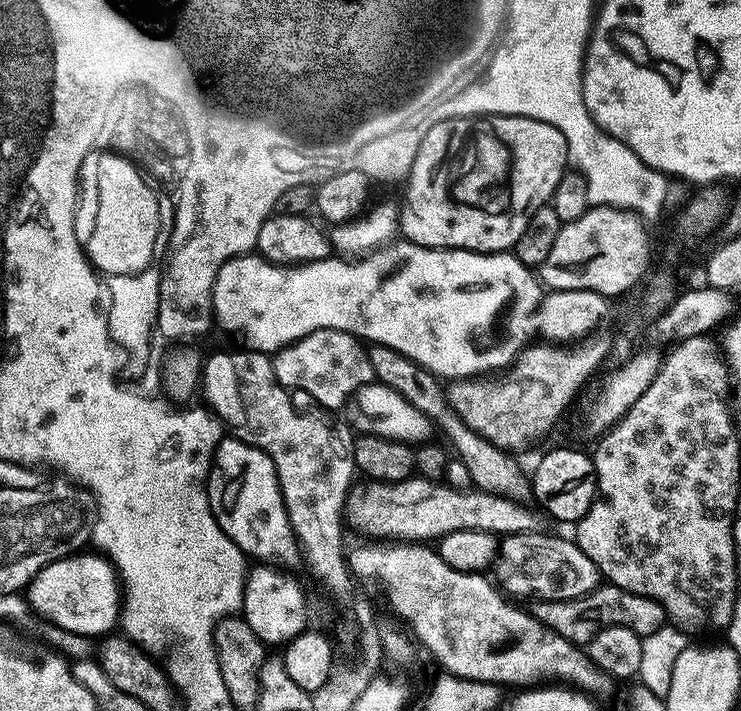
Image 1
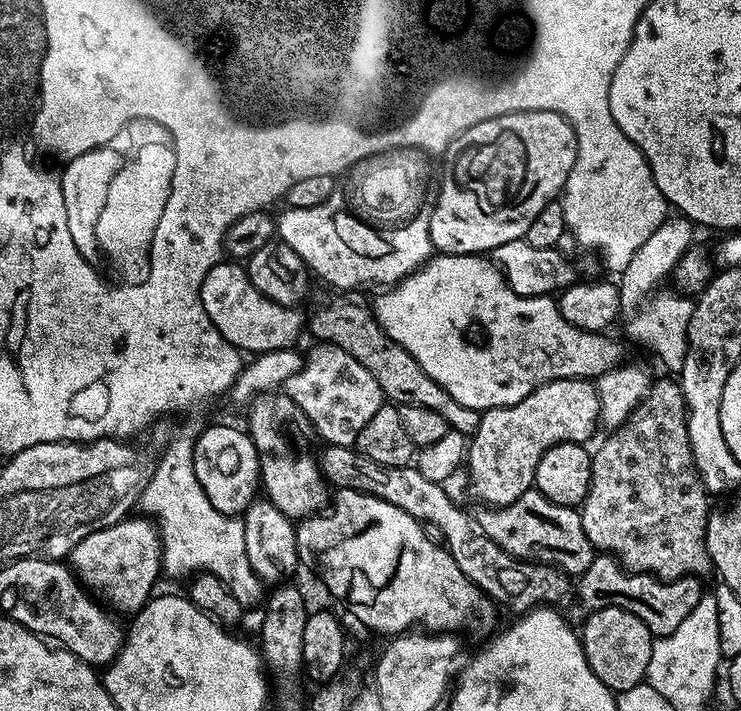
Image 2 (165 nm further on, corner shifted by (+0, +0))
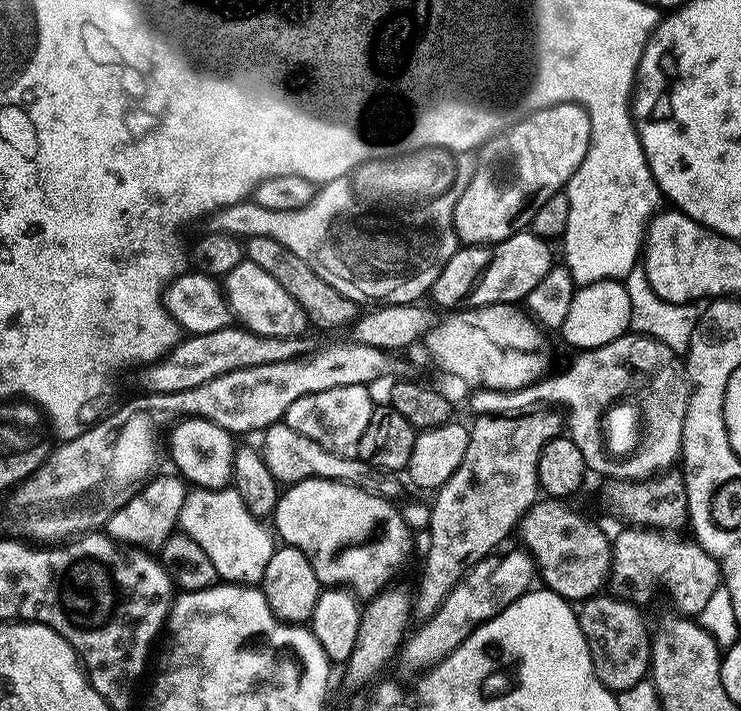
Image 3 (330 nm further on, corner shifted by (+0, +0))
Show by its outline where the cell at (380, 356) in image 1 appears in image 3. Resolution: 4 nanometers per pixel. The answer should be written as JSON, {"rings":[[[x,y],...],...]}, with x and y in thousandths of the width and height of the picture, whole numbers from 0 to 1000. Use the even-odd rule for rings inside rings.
{"rings":[[[336,332],[332,338],[332,364],[359,380],[359,385],[364,385],[364,391],[370,391],[370,397],[375,397],[375,402],[381,402],[381,408],[391,414],[391,419],[401,422],[422,457],[428,456],[432,461],[459,461],[463,456],[474,457],[479,451],[483,443],[482,423],[463,416],[456,408],[451,408],[451,402],[435,397],[425,380],[408,368],[408,363],[397,357],[397,352],[386,352],[381,340],[370,340],[370,335]]]}

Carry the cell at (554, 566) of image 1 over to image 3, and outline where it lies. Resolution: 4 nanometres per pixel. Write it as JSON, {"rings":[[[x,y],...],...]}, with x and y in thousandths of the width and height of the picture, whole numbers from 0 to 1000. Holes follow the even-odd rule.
{"rings":[[[386,595],[367,596],[356,603],[354,609],[354,640],[364,667],[370,667],[372,679],[379,684],[401,681],[409,675],[455,675],[463,681],[476,681],[494,695],[505,695],[520,700],[533,699],[534,675],[533,668],[522,664],[511,664],[509,658],[502,658],[494,650],[489,650],[480,641],[457,641],[440,627],[429,627],[424,616],[413,616],[413,610],[402,610]]]}

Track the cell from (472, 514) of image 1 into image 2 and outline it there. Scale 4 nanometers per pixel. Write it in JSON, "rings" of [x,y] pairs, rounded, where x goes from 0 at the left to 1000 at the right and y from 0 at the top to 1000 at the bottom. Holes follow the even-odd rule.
{"rings":[[[714,689],[687,709],[659,712],[641,722],[642,731],[656,751],[677,774],[700,788],[725,793],[742,793],[772,813],[781,813],[796,796],[802,772],[791,745],[785,745],[783,722],[777,714],[765,714],[742,706],[730,692]]]}

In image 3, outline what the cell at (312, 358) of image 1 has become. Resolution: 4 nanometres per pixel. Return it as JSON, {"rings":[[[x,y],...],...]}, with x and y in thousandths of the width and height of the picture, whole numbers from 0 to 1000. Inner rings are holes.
{"rings":[[[479,540],[478,543],[451,543],[451,549],[429,549],[429,554],[413,554],[402,560],[402,565],[386,577],[382,595],[391,598],[402,610],[413,610],[413,616],[424,616],[429,627],[440,627],[457,641],[480,641],[480,629],[499,595],[499,582],[505,564],[498,541]]]}

